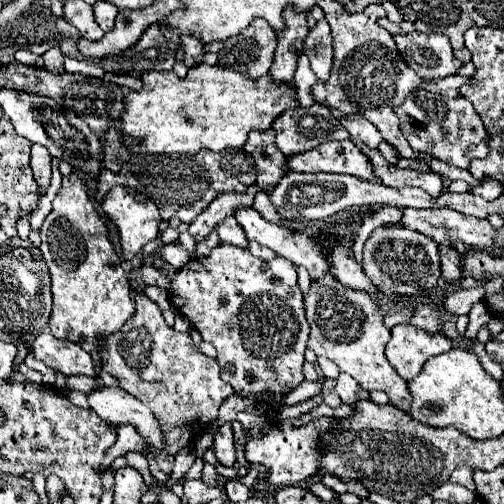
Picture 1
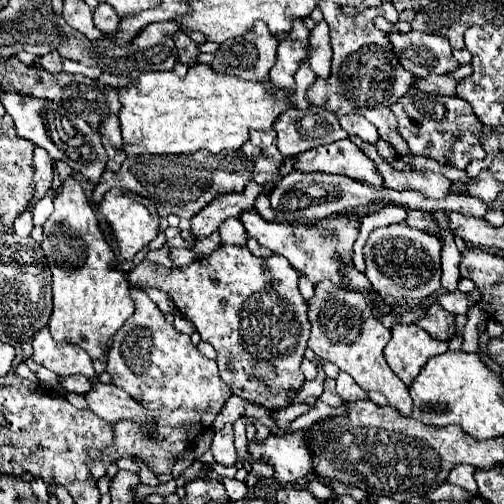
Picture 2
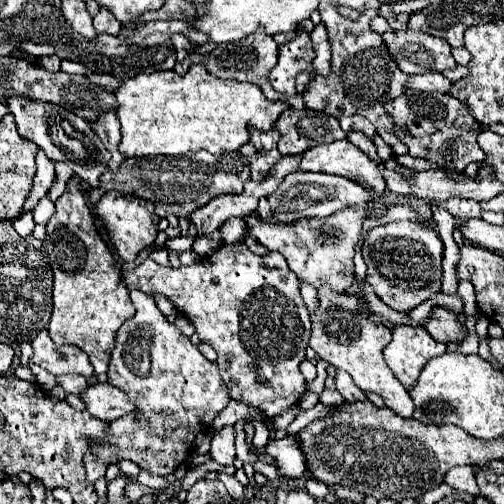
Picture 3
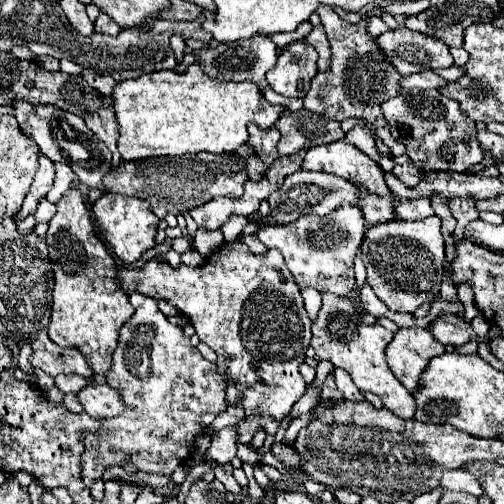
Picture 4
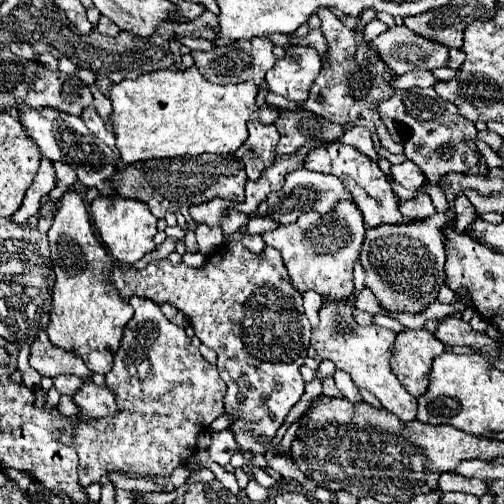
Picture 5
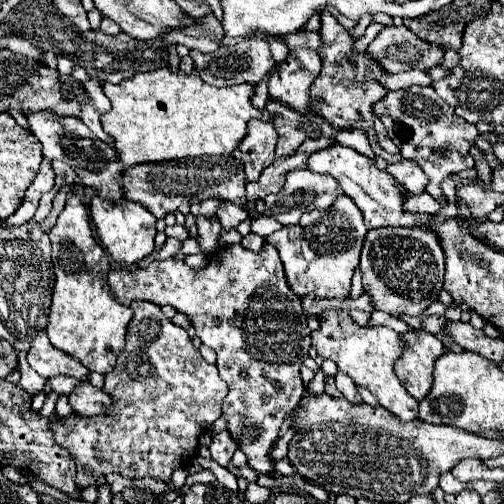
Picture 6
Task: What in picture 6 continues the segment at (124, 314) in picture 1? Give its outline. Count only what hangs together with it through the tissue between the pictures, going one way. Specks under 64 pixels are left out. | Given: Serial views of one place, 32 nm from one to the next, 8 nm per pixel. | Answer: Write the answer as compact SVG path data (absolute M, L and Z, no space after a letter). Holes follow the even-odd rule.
M70 194L66 208L58 216L52 236L52 264L56 284L52 290L52 306L48 314L46 334L54 348L82 362L90 372L112 372L118 354L124 350L126 328L132 320L132 308L118 304L108 288L110 256L94 240L90 218L78 196Z

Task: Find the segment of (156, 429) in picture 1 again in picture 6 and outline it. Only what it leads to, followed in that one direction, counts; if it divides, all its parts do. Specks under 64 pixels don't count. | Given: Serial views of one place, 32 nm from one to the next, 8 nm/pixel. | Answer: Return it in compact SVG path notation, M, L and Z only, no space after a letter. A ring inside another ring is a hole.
M80 382L74 392L68 394L68 402L72 412L78 416L98 416L108 412L112 406L110 396L88 382Z

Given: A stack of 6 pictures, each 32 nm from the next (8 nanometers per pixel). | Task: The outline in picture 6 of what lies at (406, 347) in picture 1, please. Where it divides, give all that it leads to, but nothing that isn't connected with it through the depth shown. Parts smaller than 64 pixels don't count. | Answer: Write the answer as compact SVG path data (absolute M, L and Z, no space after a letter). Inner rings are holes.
M412 330L402 338L408 348L404 348L404 354L396 362L396 374L404 388L416 400L422 400L432 388L434 362L444 354L444 346L434 334L424 330Z

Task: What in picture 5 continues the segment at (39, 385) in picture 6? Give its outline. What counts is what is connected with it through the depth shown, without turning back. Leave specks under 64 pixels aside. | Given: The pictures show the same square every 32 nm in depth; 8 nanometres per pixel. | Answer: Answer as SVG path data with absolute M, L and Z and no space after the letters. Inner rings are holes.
M28 348L20 350L20 354L18 354L18 370L22 374L22 384L26 388L30 388L30 390L38 390L40 382L42 382L42 376L36 370L32 370L32 366L28 364L28 354L30 354Z

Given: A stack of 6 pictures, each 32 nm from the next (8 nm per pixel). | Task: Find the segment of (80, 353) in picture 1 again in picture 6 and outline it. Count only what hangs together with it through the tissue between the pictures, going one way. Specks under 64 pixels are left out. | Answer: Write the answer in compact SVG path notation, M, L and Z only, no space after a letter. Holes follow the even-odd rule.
M44 330L38 332L38 336L30 344L28 364L44 378L52 378L56 374L66 374L66 376L72 376L78 380L86 380L90 374L78 360L74 360L72 356L66 356L64 352L54 348L48 342L48 336Z

